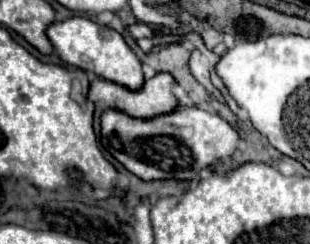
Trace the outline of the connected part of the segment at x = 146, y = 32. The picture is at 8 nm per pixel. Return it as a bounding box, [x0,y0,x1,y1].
[126,24,158,38]

